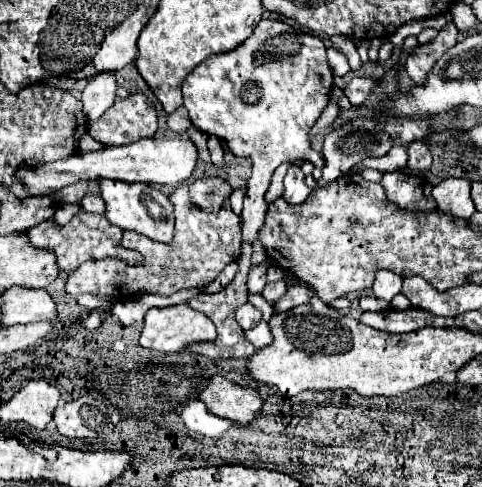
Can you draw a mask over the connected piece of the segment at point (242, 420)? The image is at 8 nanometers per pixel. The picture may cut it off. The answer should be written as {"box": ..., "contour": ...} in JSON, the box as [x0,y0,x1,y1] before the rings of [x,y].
{"box":[199,376,263,426],"contour":[[[215,376],[209,386],[201,392],[199,400],[217,416],[227,418],[239,426],[249,426],[255,422],[263,400],[257,390],[243,388],[235,382]]]}

